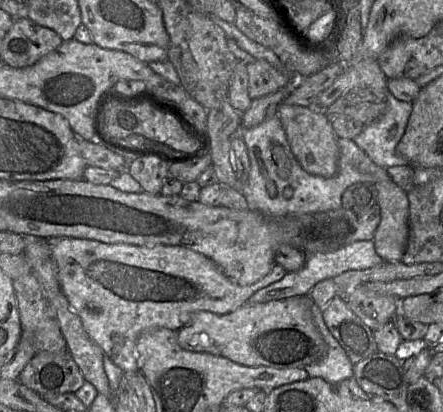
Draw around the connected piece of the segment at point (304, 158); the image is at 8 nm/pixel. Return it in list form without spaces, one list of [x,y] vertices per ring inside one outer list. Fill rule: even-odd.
[[[281,103],[277,108],[276,116],[280,119],[291,151],[302,168],[315,176],[333,177],[338,168],[338,137],[324,110]]]

